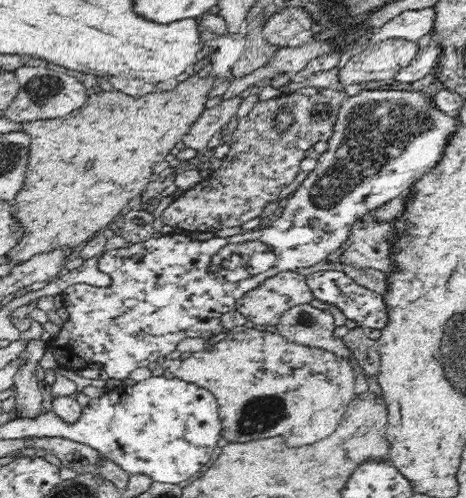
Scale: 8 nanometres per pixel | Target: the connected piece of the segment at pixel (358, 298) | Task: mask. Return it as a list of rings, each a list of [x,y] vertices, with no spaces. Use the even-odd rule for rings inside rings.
[[[324,270],[306,275],[307,285],[313,292],[313,298],[336,306],[348,320],[357,322],[367,330],[368,328],[377,328],[382,330],[388,322],[388,309],[384,300],[384,295],[378,294],[373,290],[368,290],[352,280],[344,271]]]

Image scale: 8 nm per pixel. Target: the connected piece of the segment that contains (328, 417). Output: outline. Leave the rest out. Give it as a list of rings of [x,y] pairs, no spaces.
[[[270,329],[229,333],[216,344],[193,352],[173,373],[216,397],[222,437],[234,442],[286,436],[288,446],[314,444],[334,432],[356,398],[356,372],[346,358],[296,344]]]

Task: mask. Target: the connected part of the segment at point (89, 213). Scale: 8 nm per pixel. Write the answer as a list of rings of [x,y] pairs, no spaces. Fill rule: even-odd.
[[[199,67],[191,71],[190,77],[178,82],[171,91],[156,90],[144,97],[132,97],[116,89],[99,90],[90,95],[80,108],[62,118],[22,124],[23,131],[30,135],[31,143],[23,188],[12,202],[13,217],[19,222],[23,233],[17,245],[5,254],[11,265],[26,262],[32,256],[46,254],[56,248],[74,250],[106,228],[109,222],[117,220],[122,208],[126,208],[128,202],[150,184],[152,167],[164,160],[206,110],[206,96],[220,76],[207,74],[201,78],[198,71]]]

